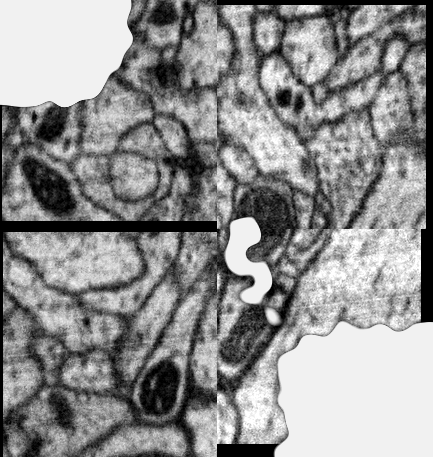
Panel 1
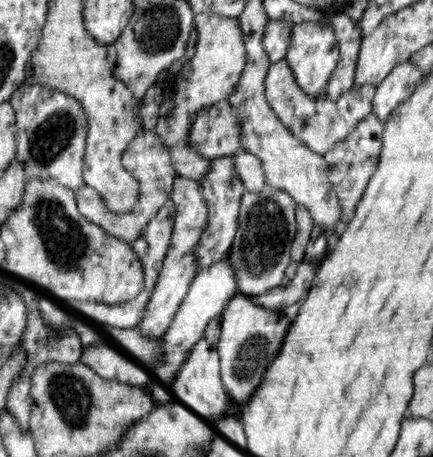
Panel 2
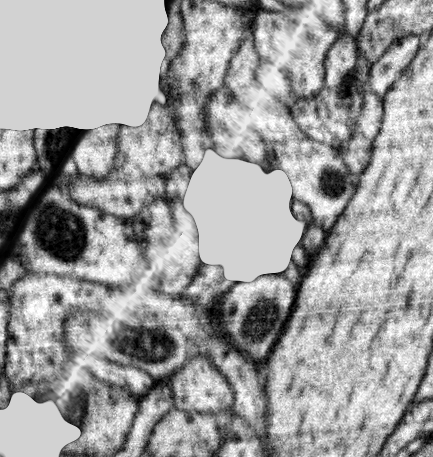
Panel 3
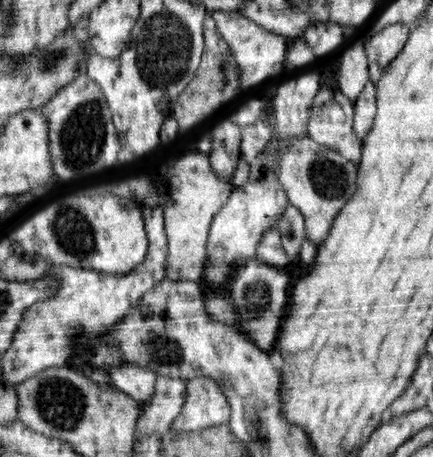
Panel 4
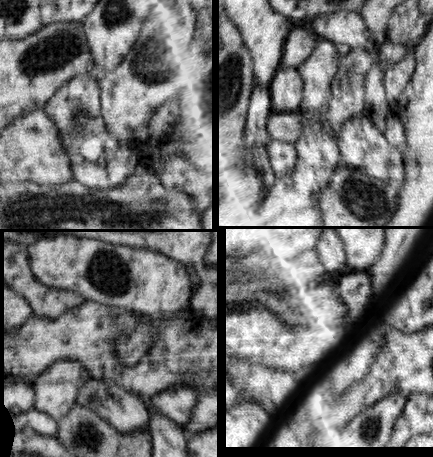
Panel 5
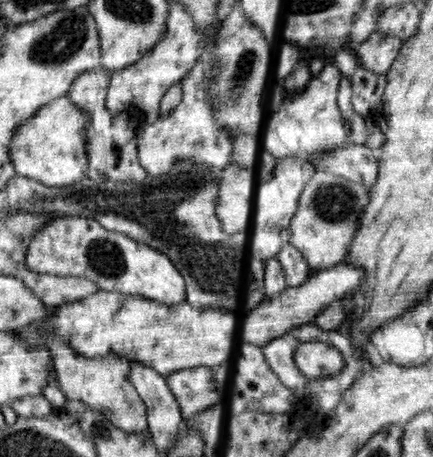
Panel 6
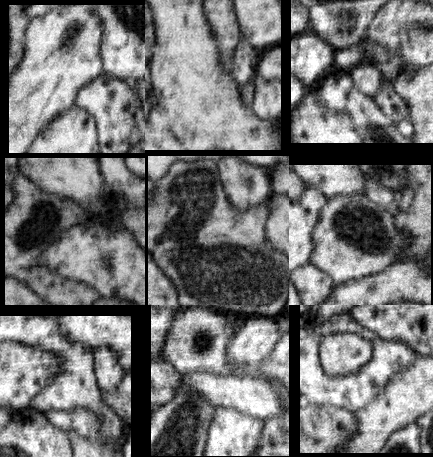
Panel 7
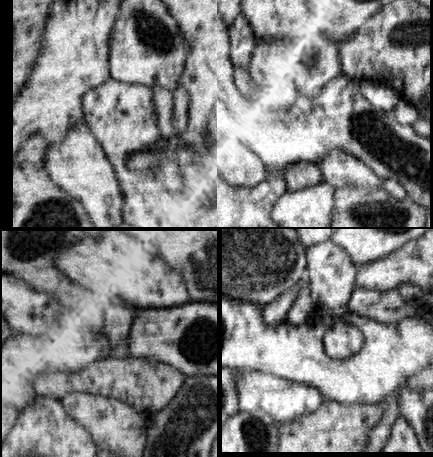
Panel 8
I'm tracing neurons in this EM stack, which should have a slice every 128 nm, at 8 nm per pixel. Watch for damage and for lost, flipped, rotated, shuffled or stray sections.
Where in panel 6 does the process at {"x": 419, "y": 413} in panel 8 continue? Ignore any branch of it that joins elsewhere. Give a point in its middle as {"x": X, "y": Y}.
{"x": 428, "y": 438}

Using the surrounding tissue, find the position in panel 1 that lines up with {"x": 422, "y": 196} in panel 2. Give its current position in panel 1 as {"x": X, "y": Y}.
{"x": 418, "y": 195}

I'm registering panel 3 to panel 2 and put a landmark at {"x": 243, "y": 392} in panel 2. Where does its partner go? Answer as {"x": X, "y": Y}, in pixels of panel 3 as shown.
{"x": 249, "y": 370}

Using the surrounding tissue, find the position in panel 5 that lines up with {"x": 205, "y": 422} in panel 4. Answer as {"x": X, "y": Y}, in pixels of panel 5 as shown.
{"x": 241, "y": 437}

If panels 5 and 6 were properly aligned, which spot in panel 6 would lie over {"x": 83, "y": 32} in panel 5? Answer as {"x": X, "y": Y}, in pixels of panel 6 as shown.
{"x": 89, "y": 23}

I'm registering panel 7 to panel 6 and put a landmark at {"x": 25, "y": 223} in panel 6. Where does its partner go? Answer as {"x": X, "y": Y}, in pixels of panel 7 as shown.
{"x": 23, "y": 227}

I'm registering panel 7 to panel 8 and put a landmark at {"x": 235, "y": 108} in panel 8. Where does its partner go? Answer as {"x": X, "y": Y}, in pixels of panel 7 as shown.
{"x": 231, "y": 101}

